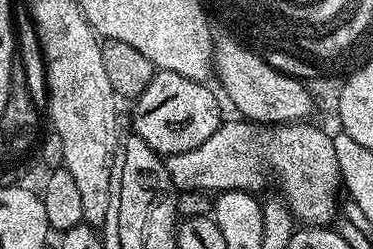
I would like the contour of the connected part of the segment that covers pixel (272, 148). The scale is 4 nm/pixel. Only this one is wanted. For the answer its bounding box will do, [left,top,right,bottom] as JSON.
[165,120,340,227]

